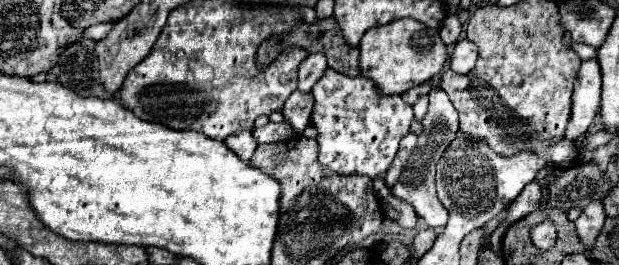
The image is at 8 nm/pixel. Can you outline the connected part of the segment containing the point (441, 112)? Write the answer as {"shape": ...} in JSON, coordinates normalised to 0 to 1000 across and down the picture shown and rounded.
{"shape":[[[700,328],[693,343],[693,419],[683,449],[683,479],[687,479],[687,494],[677,517],[674,562],[667,570],[658,630],[651,638],[641,691],[635,698],[635,736],[645,743],[648,758],[661,766],[670,789],[670,804],[693,857],[719,857],[719,842],[725,834],[725,796],[719,796],[719,774],[706,751],[706,728],[703,728],[703,615],[709,608],[709,592],[716,585],[722,547],[735,525],[735,509],[742,494],[742,457],[738,457],[735,404],[729,396],[722,351],[712,328]]]}

